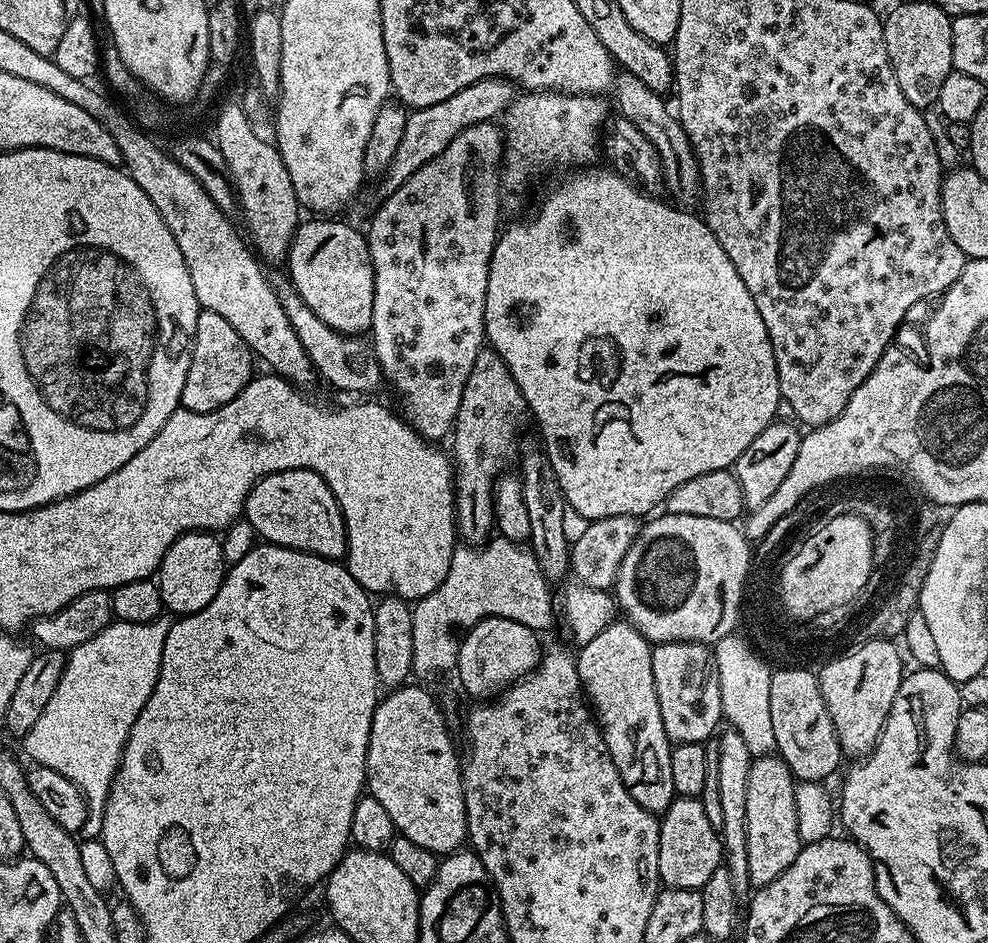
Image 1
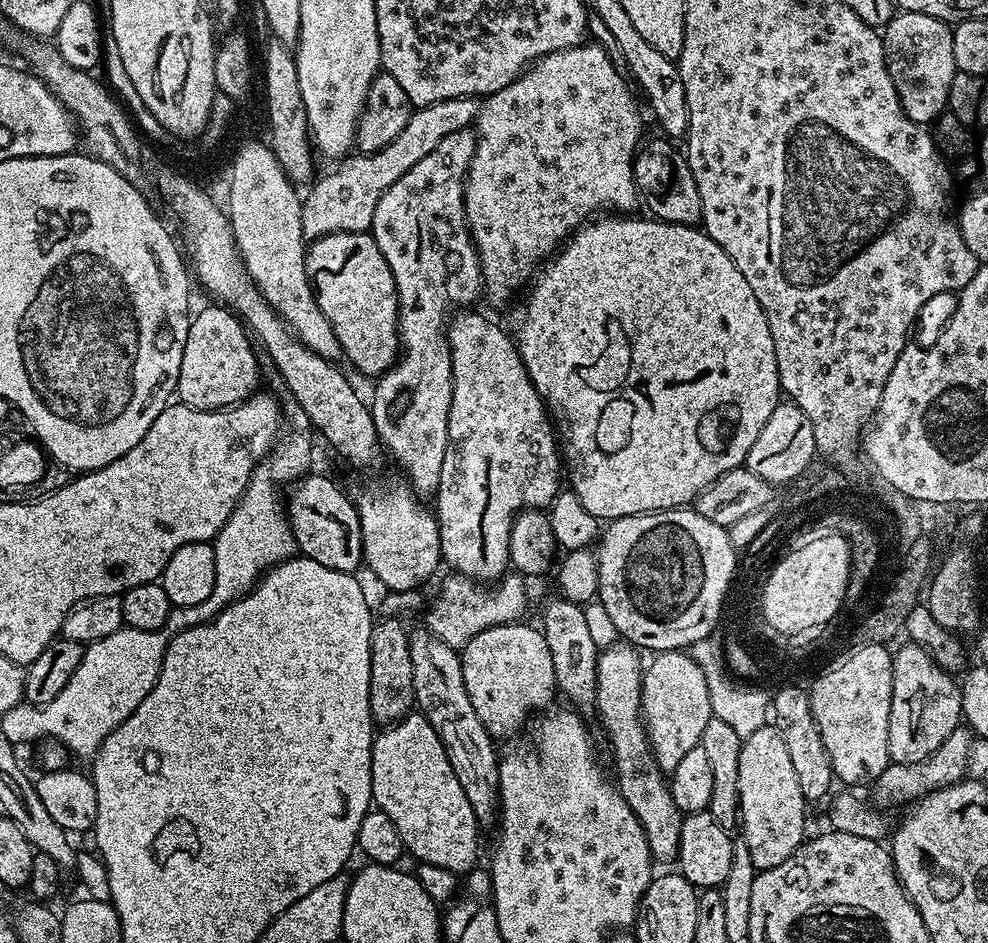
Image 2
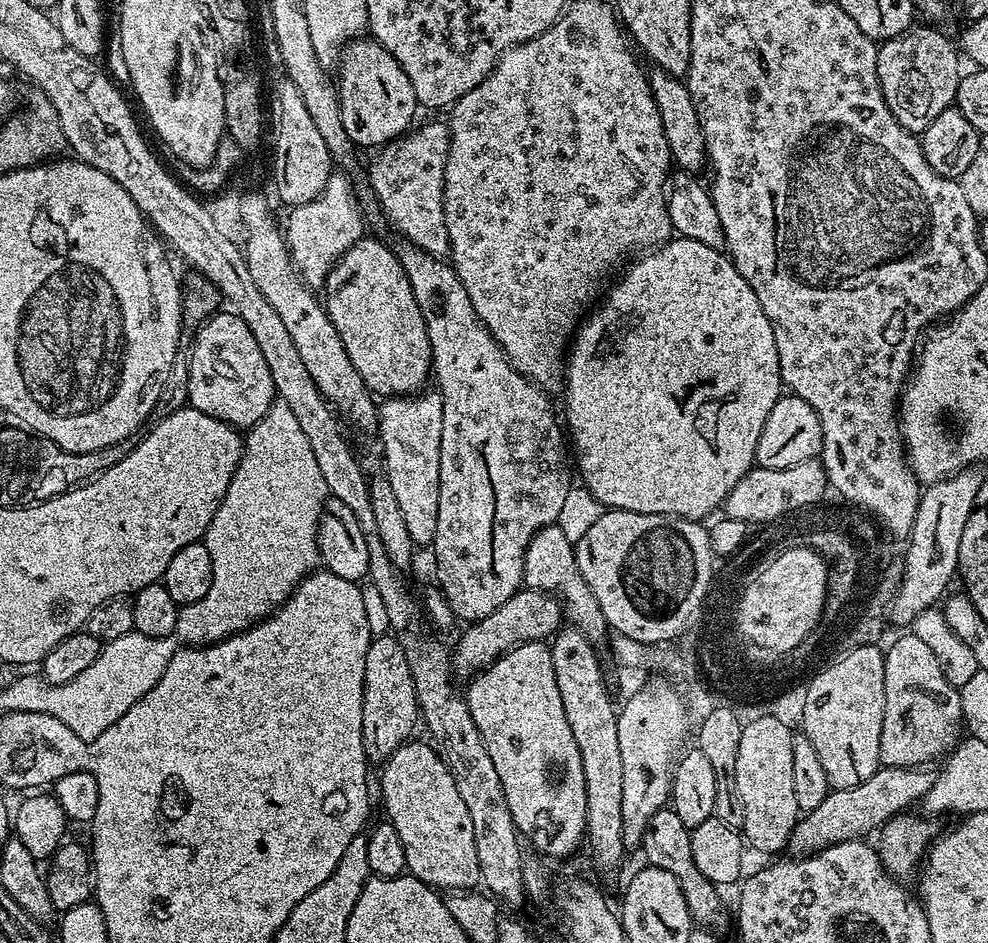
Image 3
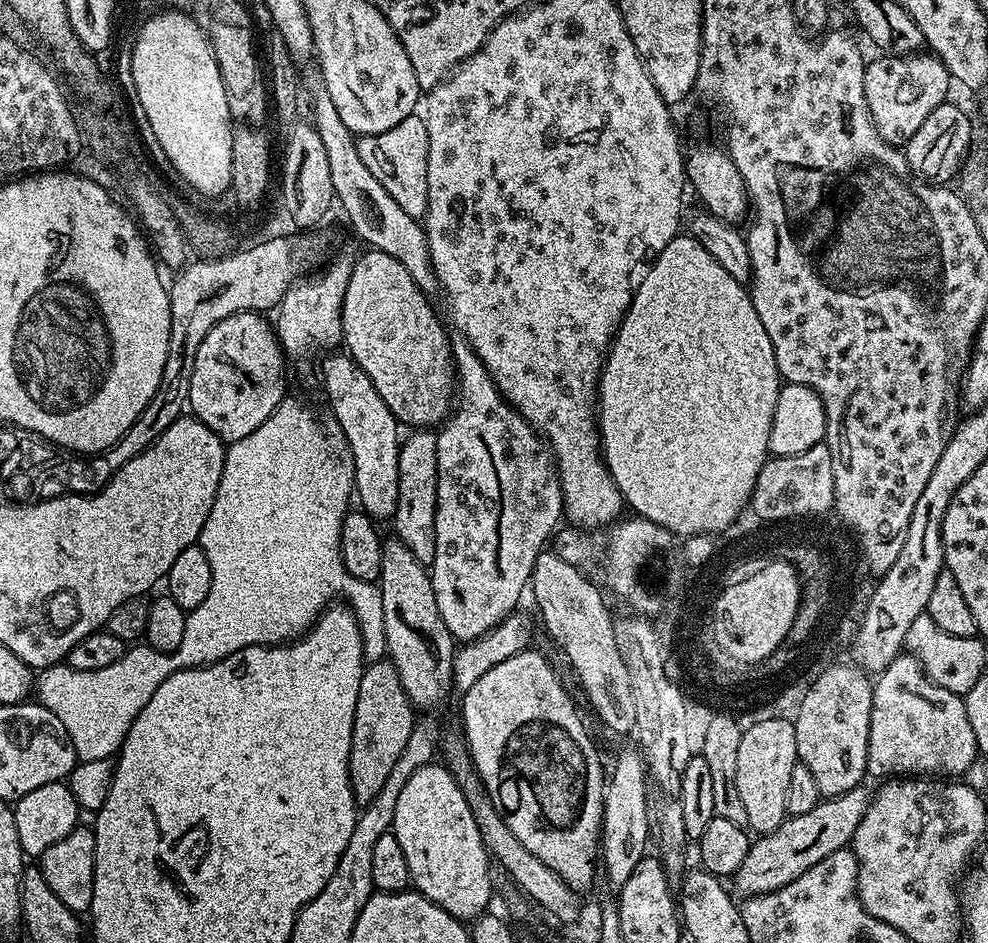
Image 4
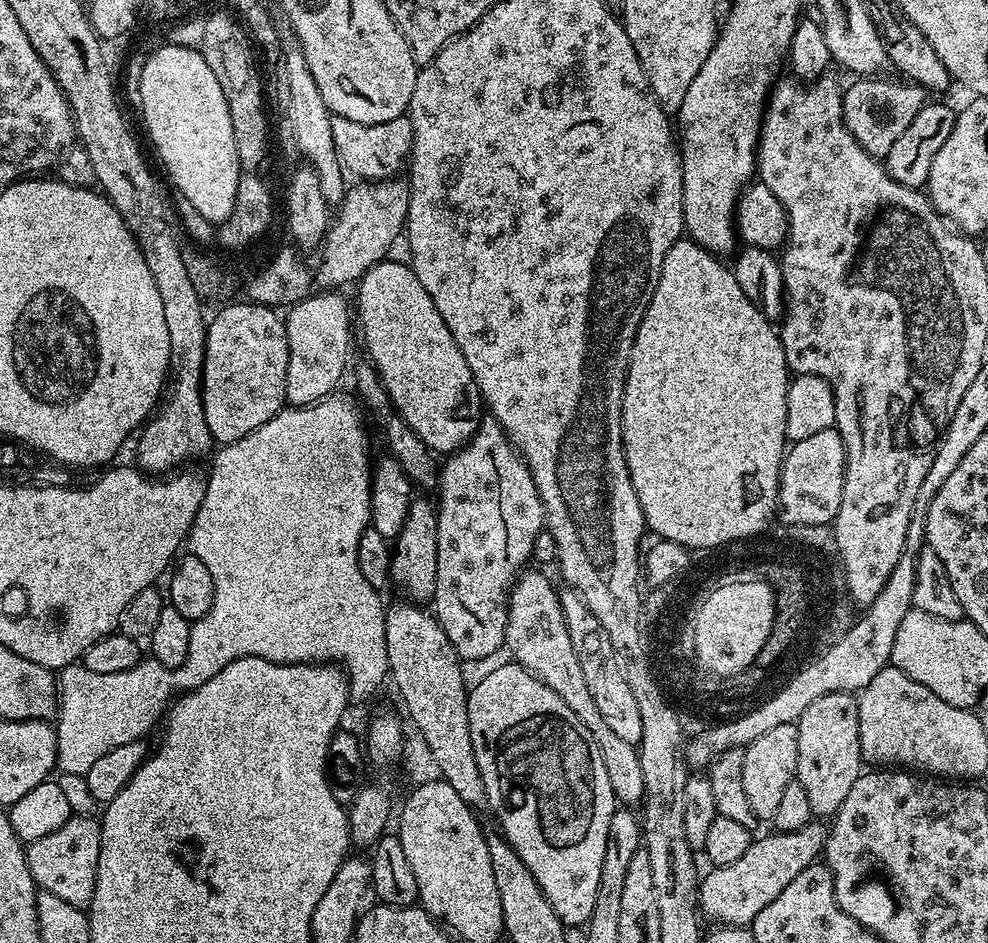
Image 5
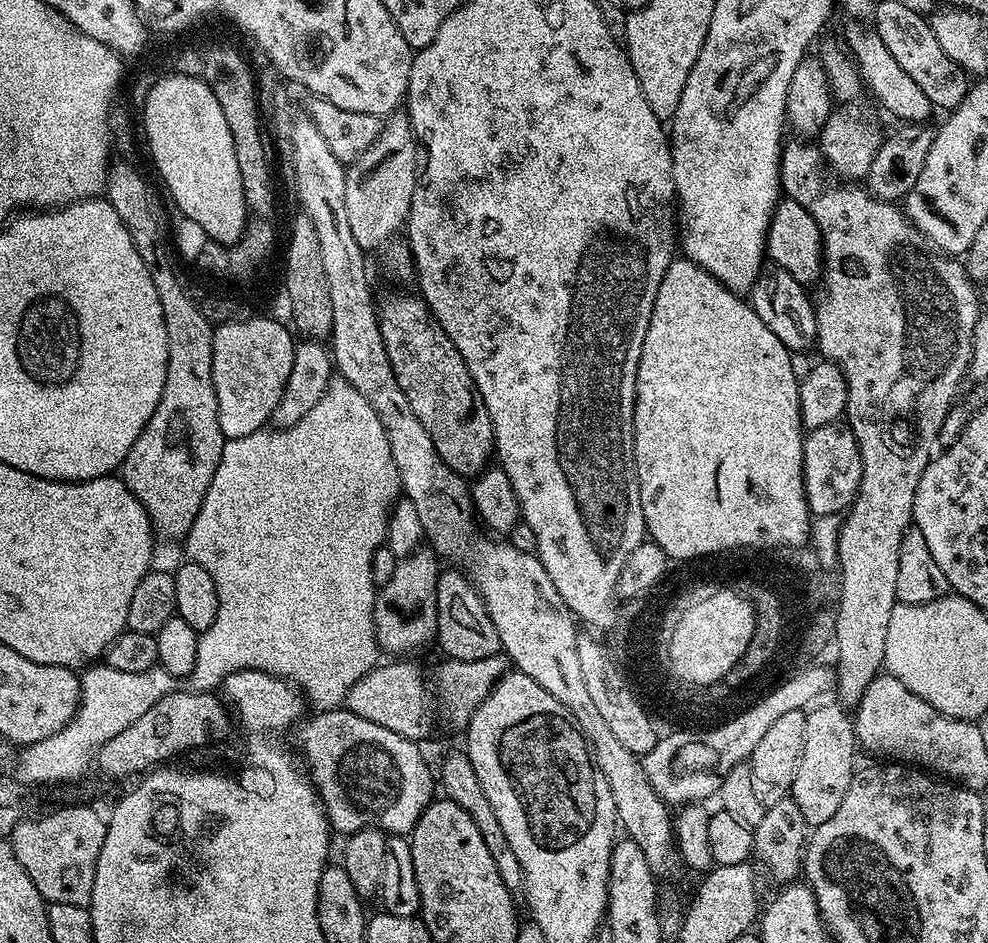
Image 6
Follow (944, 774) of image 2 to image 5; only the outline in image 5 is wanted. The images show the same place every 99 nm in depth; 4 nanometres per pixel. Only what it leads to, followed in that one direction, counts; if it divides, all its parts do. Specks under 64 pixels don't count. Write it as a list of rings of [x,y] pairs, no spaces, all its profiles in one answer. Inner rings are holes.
[[[813,822],[802,826],[793,832],[773,831],[773,836],[764,836],[753,839],[752,845],[746,850],[746,854],[742,854],[742,858],[738,858],[738,862],[730,862],[713,867],[712,872],[705,871],[700,881],[700,911],[705,917],[708,916],[720,926],[748,926],[754,918],[758,918],[758,914],[762,914],[762,910],[766,910],[766,906],[770,906],[770,902],[774,902],[774,898],[778,898],[778,894],[782,894],[782,890],[786,890],[786,886],[790,886],[790,882],[794,882],[794,878],[798,878],[798,874],[802,874],[802,870],[806,870],[809,866],[817,863],[821,859],[824,851],[824,844],[828,840],[829,825],[824,822]]]

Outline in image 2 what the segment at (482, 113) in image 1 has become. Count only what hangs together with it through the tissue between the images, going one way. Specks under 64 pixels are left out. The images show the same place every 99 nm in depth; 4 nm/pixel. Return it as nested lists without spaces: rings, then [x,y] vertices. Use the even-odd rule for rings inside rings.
[[[470,96],[450,98],[446,102],[434,102],[425,108],[416,108],[406,126],[402,126],[402,134],[398,134],[394,142],[382,146],[382,150],[377,152],[352,154],[339,161],[333,167],[336,169],[326,173],[320,181],[317,179],[307,189],[308,196],[306,192],[303,197],[300,209],[305,237],[313,241],[319,236],[335,232],[369,231],[382,194],[386,194],[386,190],[390,190],[390,186],[394,186],[394,182],[398,182],[398,178],[402,178],[410,166],[422,162],[422,158],[426,158],[426,154],[430,154],[430,150],[434,150],[438,142],[446,138],[446,134],[454,134],[469,127],[475,121],[477,111],[477,101]]]

